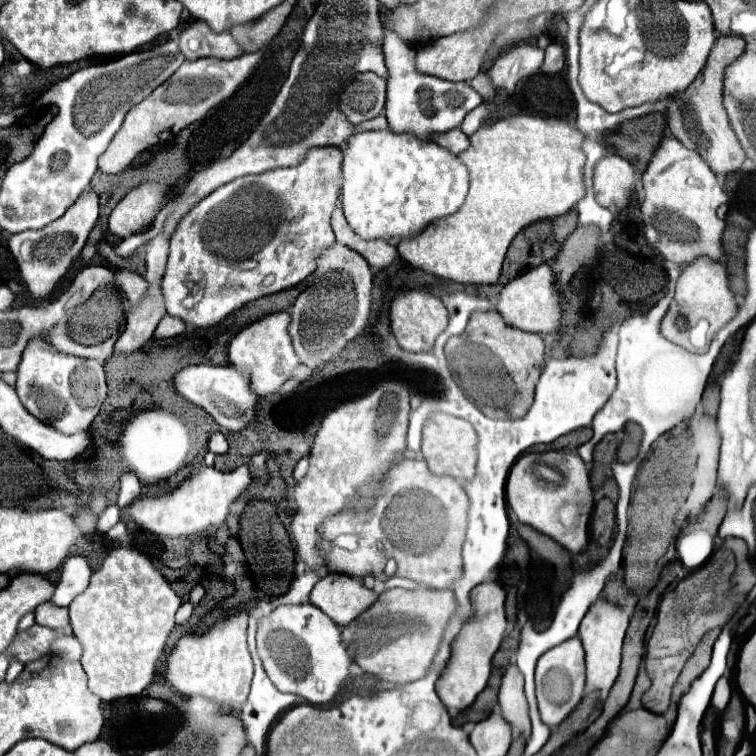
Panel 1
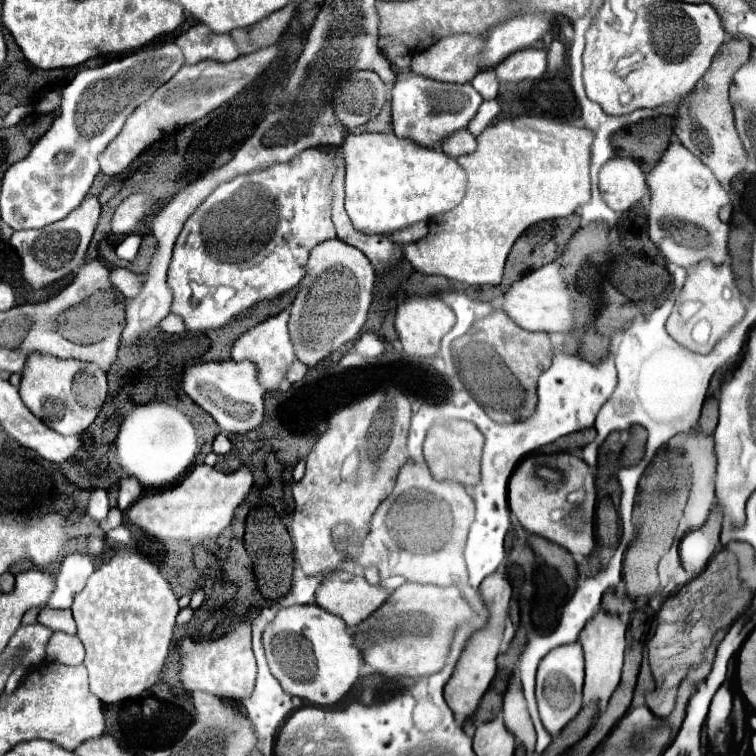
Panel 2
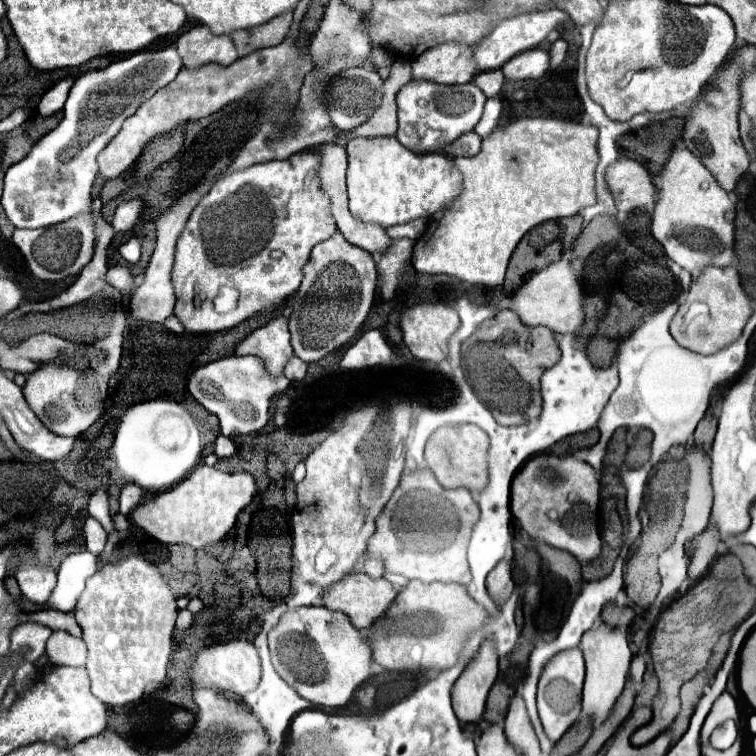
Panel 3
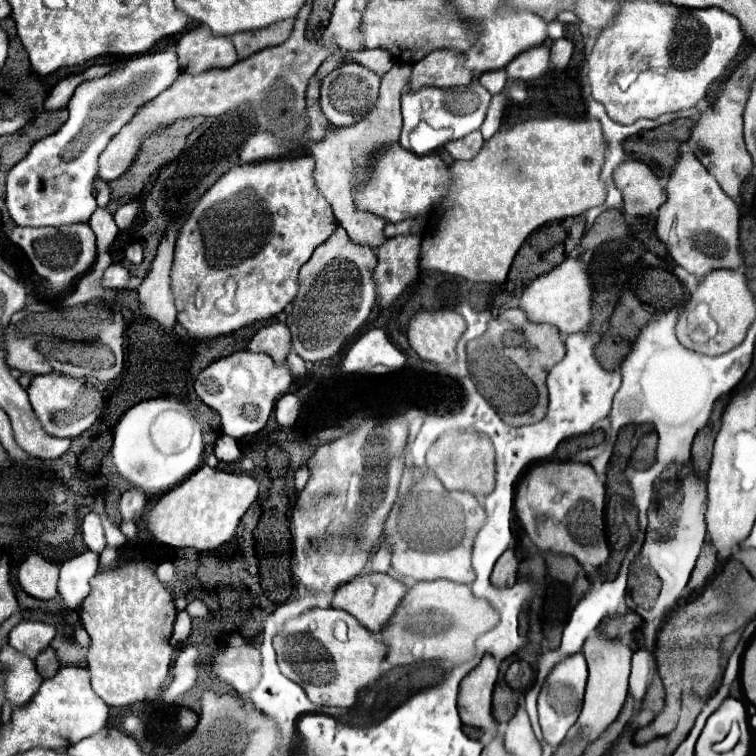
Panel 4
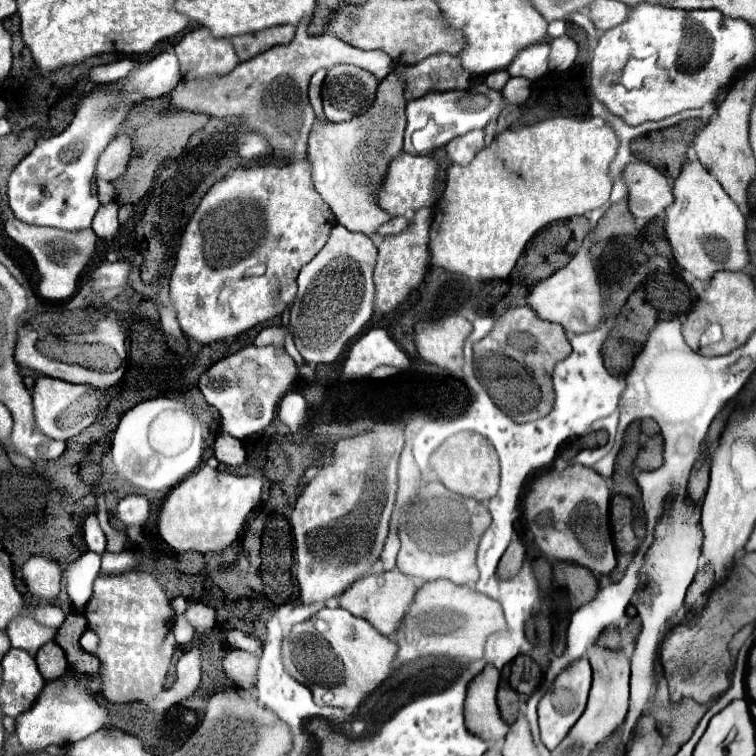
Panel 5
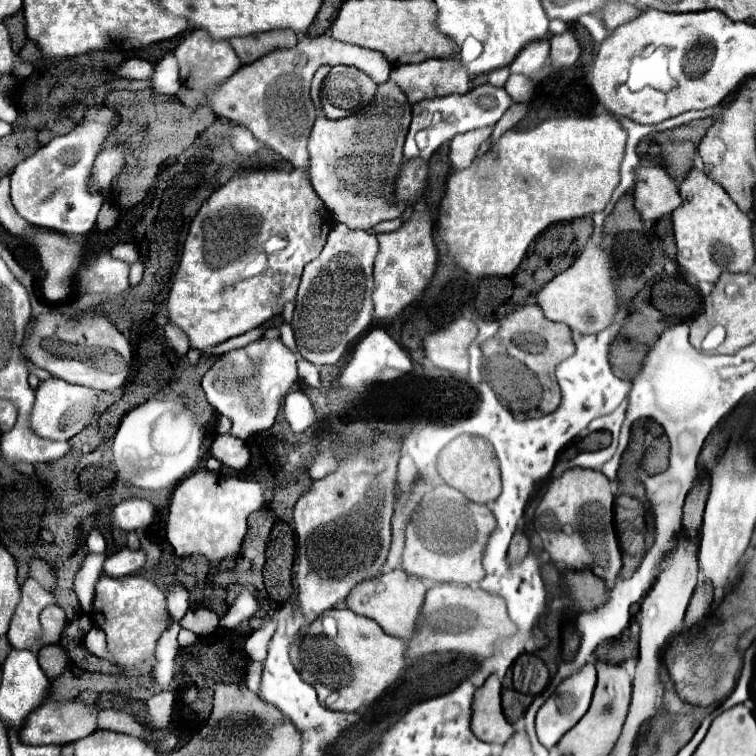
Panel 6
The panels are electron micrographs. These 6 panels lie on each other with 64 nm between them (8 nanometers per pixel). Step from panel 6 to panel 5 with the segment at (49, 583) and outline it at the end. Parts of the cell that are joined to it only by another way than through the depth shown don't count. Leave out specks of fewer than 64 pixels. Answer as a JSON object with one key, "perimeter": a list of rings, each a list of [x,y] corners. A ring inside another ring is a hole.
{"perimeter":[[[30,556],[22,566],[22,578],[26,588],[44,600],[56,600],[60,594],[60,566],[52,560]]]}

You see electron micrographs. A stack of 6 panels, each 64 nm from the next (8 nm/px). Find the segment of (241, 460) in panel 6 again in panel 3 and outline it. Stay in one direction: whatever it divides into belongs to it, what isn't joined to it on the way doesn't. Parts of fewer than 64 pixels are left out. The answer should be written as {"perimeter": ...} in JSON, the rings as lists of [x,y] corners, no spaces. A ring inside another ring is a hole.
{"perimeter":[[[218,436],[216,438],[216,442],[214,442],[214,454],[216,456],[220,456],[220,458],[228,458],[228,456],[232,456],[234,454],[234,442],[230,440],[230,438],[226,438],[226,436]]]}

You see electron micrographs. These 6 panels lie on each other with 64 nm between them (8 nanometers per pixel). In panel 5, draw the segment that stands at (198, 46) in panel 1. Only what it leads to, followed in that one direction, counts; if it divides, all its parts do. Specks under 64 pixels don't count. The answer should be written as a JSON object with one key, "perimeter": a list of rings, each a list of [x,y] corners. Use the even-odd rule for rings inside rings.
{"perimeter":[[[208,28],[188,32],[174,46],[174,52],[180,60],[184,80],[222,76],[232,72],[232,68],[240,62],[232,42],[228,38],[214,38]]]}

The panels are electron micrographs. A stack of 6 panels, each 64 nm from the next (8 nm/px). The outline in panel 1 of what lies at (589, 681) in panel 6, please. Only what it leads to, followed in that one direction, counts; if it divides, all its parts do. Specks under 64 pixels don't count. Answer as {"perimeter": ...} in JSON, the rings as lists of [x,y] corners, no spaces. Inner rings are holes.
{"perimeter":[[[574,636],[560,646],[548,650],[544,656],[540,656],[538,666],[536,666],[536,698],[538,698],[538,708],[544,724],[554,730],[572,710],[574,706],[582,700],[584,696],[584,648],[580,644],[580,638]]]}

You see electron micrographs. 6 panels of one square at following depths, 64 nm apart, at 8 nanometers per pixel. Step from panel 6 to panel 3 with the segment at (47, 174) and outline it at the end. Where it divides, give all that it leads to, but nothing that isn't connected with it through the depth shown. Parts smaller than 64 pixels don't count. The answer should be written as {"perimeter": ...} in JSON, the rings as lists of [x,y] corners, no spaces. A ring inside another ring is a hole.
{"perimeter":[[[168,46],[164,50],[142,50],[130,54],[122,60],[112,62],[104,70],[90,70],[78,76],[70,88],[68,100],[64,104],[64,118],[58,122],[58,126],[50,130],[46,136],[42,136],[24,160],[8,168],[4,176],[4,192],[2,192],[2,206],[6,218],[16,228],[44,228],[44,226],[60,224],[80,212],[86,212],[92,202],[90,192],[92,192],[94,178],[98,174],[96,156],[120,132],[124,120],[132,116],[140,108],[140,104],[144,104],[156,90],[170,84],[180,72],[180,68],[182,68],[182,60],[178,56],[176,46]]]}

